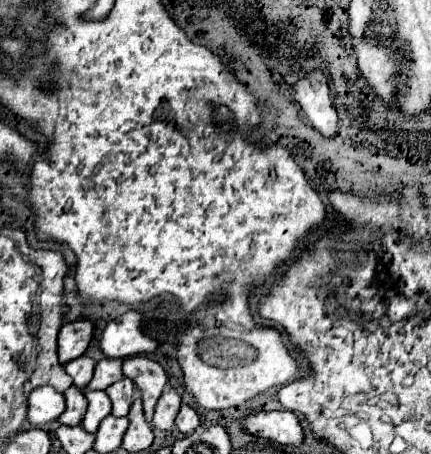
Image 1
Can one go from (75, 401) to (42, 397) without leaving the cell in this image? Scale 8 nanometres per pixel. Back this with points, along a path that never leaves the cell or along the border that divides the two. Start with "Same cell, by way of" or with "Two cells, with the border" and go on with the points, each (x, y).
Two cells, with the border (54, 422), (66, 410), (66, 400), (64, 394)

